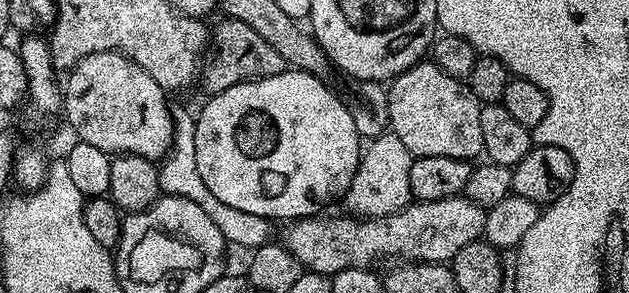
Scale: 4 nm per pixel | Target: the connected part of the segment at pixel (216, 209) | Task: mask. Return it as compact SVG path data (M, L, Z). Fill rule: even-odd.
M173 105L172 111L172 148L168 151L159 167L159 188L163 195L178 195L188 200L194 201L198 208L217 225L218 230L222 233L224 240L229 244L236 244L253 250L260 246L265 246L271 241L273 226L267 218L256 216L253 213L239 211L238 208L230 207L222 200L218 200L214 192L202 181L199 175L197 162L197 148L194 143L196 135L196 120L193 111L188 111L184 106Z

